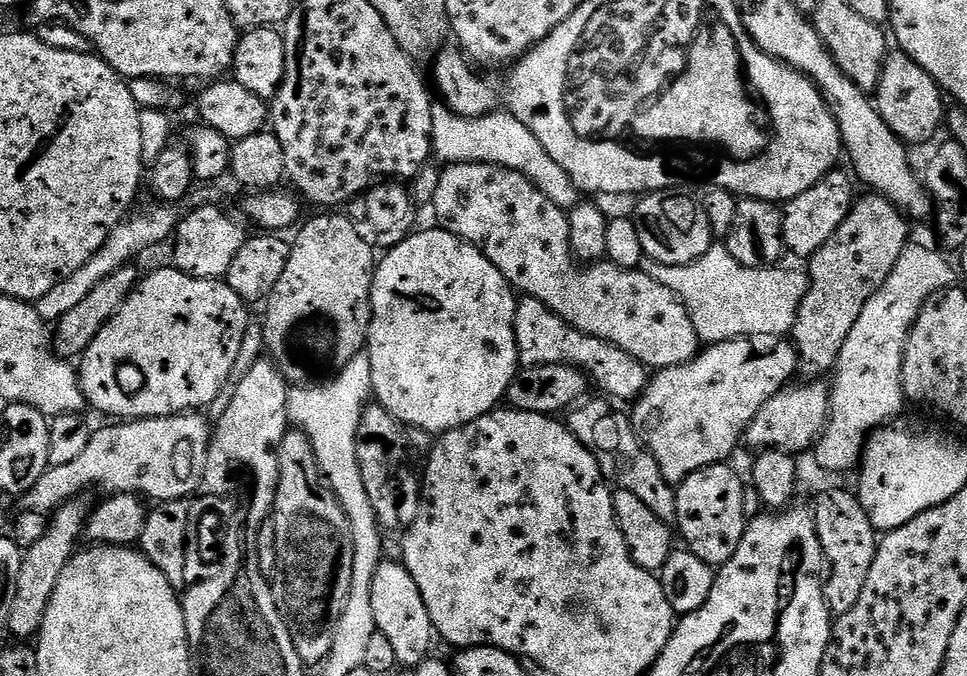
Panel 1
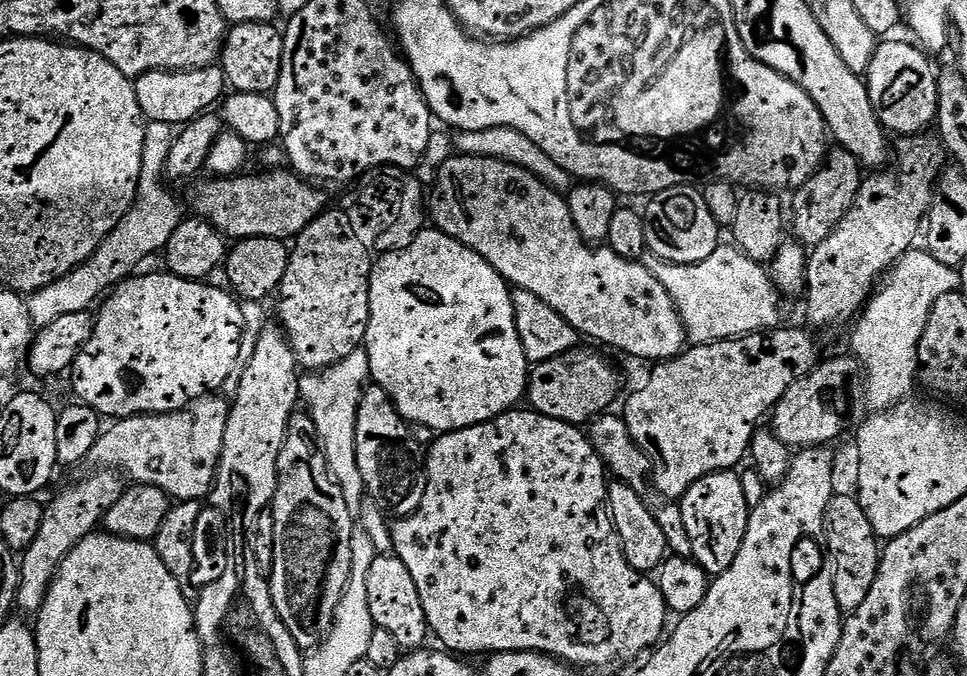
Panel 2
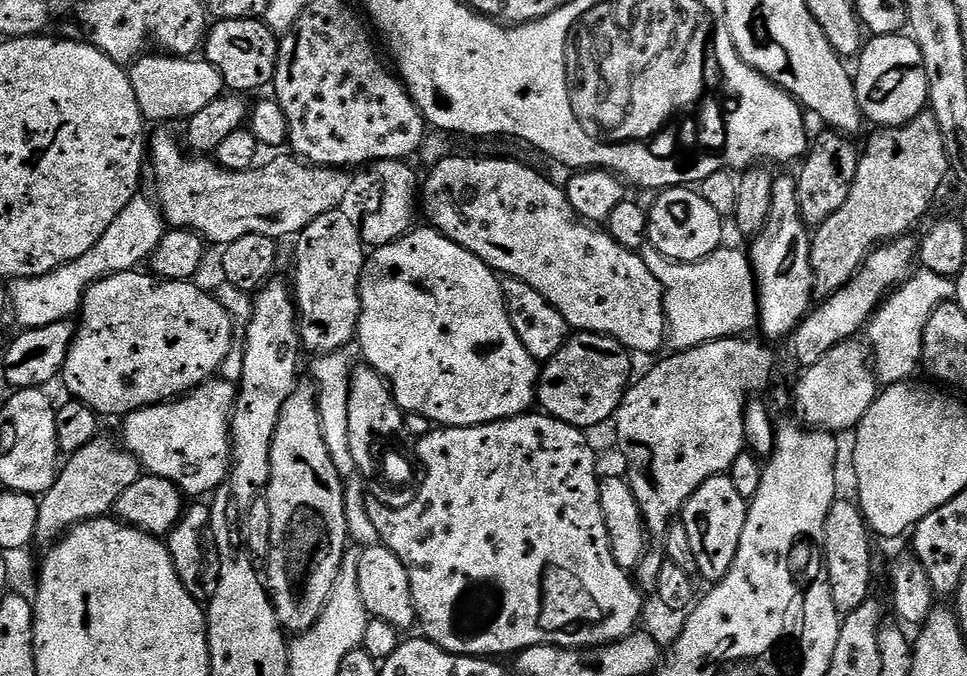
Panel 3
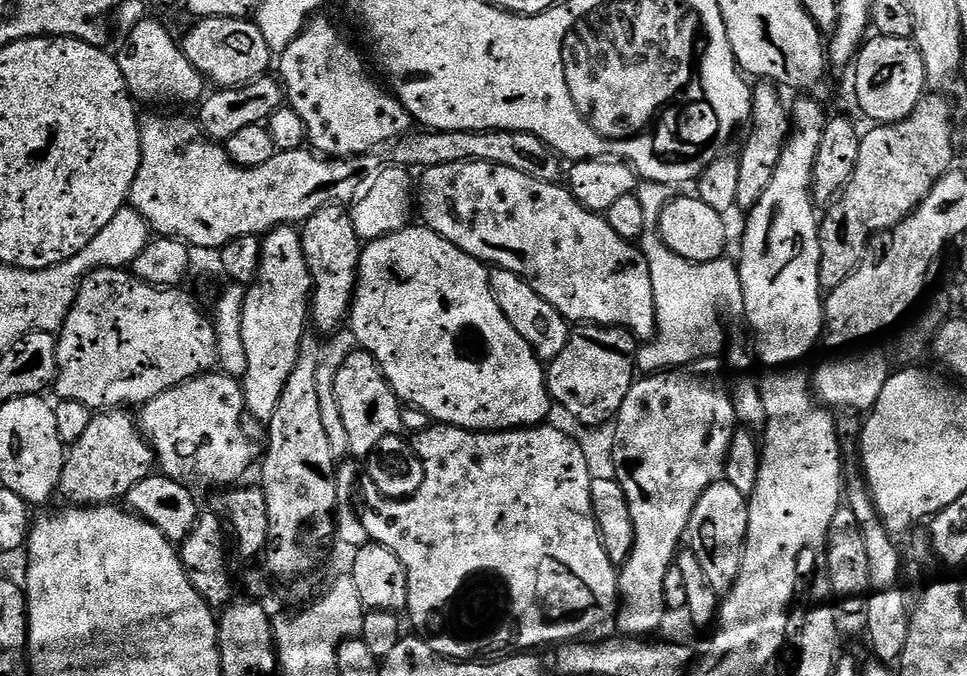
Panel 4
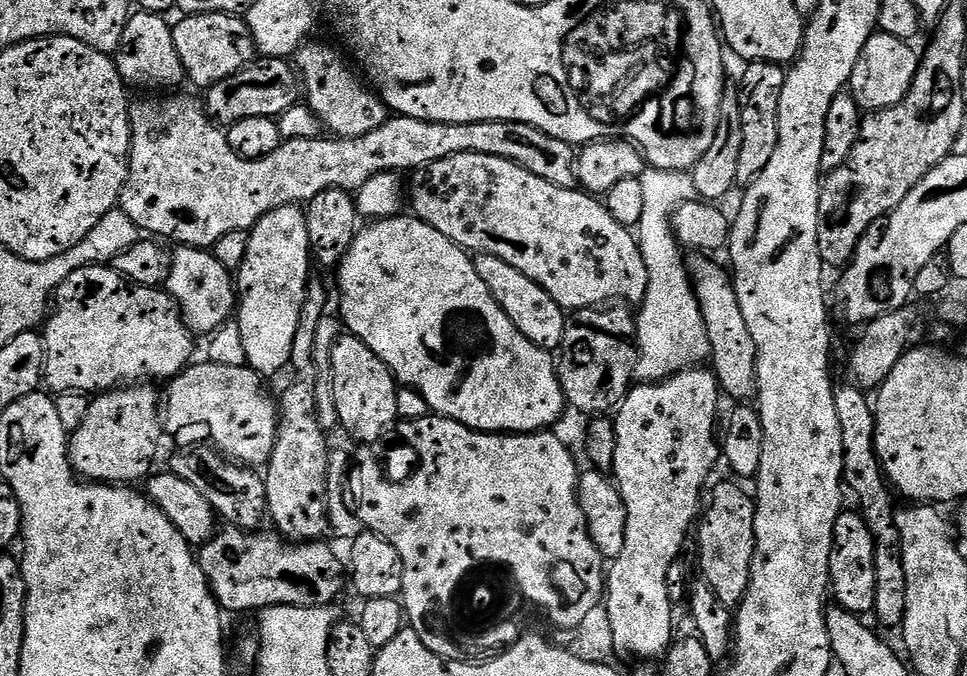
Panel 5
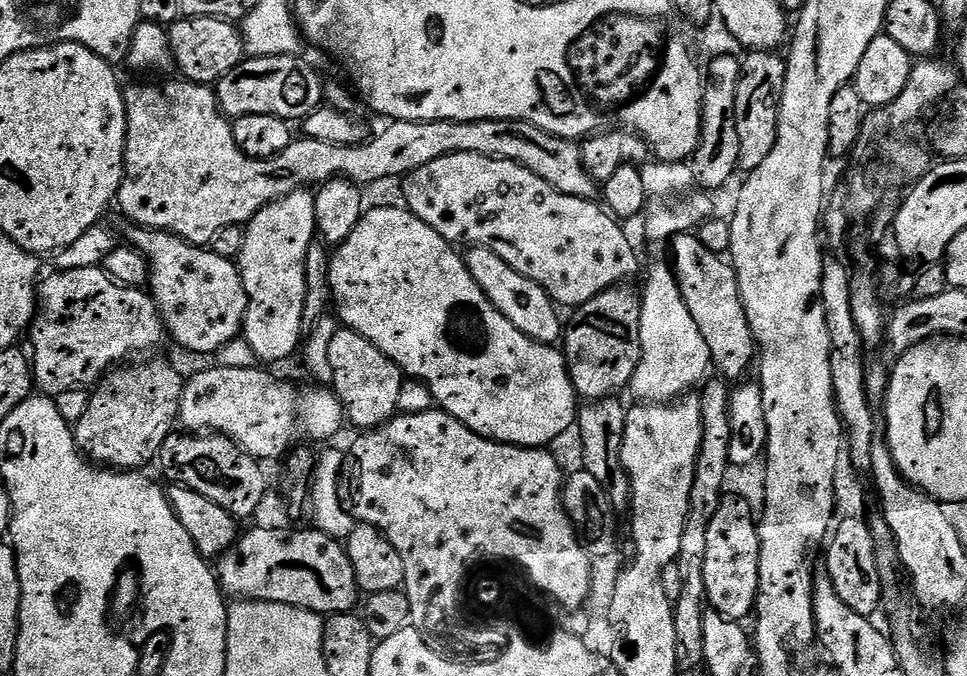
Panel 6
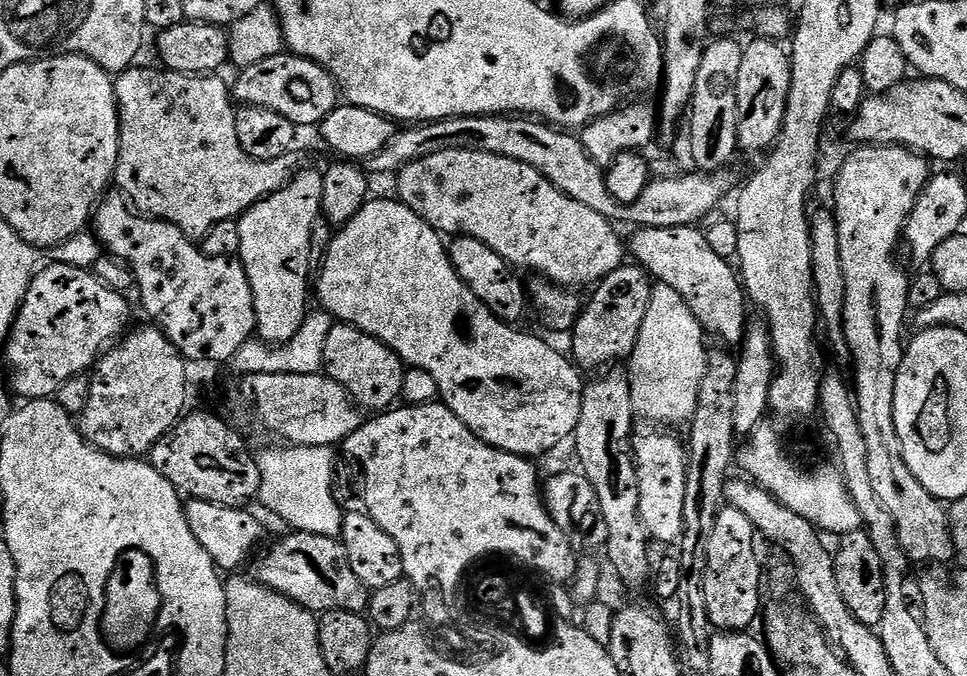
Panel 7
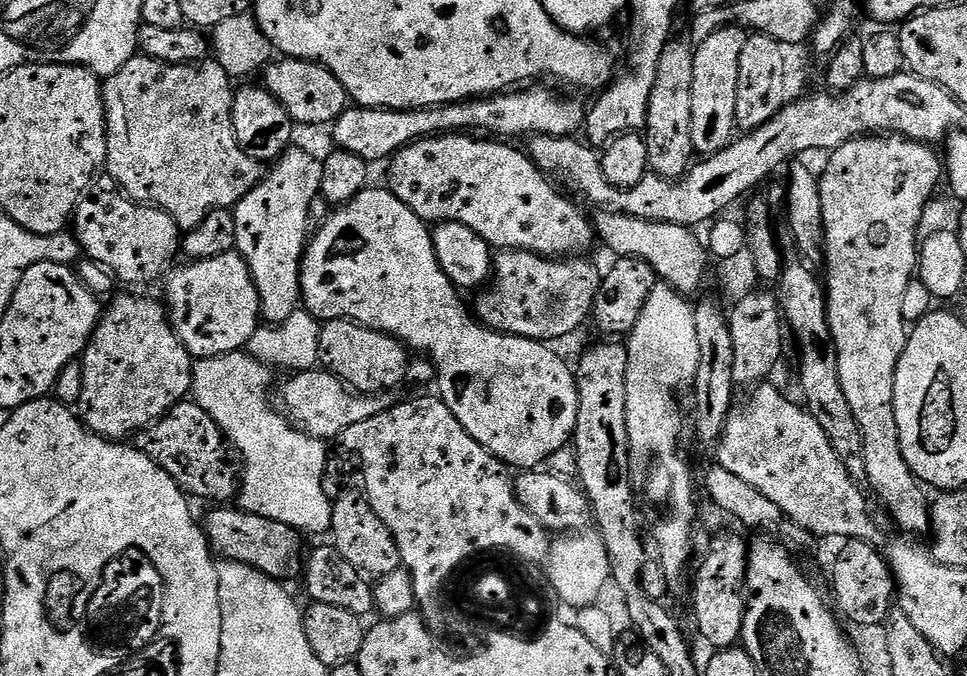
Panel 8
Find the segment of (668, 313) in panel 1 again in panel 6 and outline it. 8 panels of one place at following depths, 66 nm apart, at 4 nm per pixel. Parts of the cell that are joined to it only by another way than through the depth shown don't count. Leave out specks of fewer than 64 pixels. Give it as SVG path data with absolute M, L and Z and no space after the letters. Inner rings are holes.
M459 152L418 166L418 170L403 177L402 184L403 203L409 212L422 218L426 226L442 234L442 238L453 245L494 250L494 254L498 254L502 262L510 262L518 274L545 288L557 305L579 306L590 302L590 298L627 281L632 278L628 276L636 272L636 252L627 234L619 228L617 217L605 211L596 200L574 198L554 190L550 182L542 182L538 174L520 164L493 156Z

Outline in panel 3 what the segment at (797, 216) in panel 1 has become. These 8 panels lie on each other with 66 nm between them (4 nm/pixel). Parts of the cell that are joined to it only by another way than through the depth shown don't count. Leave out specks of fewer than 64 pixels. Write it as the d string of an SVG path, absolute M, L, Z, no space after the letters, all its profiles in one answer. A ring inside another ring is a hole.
M824 130L820 137L811 141L810 147L803 157L802 163L799 165L800 176L795 177L796 181L796 201L798 202L798 210L805 224L809 226L818 226L822 222L826 222L826 218L830 218L830 214L834 214L834 210L842 207L842 202L846 202L846 198L850 198L850 186L854 186L854 174L858 174L858 162L860 161L861 149L852 145L853 141L845 136L843 132L833 132Z

